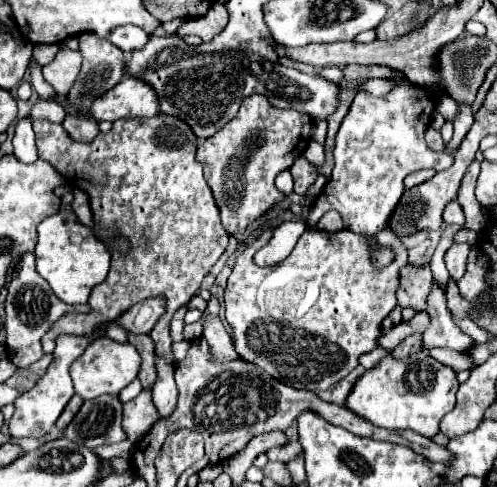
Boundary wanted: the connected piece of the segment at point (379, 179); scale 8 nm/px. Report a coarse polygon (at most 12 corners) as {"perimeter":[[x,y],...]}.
{"perimeter":[[412,83],[386,97],[358,91],[336,135],[334,171],[308,223],[330,209],[374,241],[404,177],[442,171],[426,147],[434,101]]}

